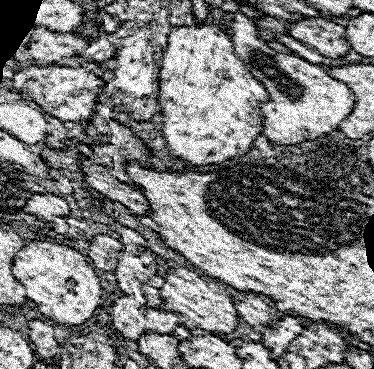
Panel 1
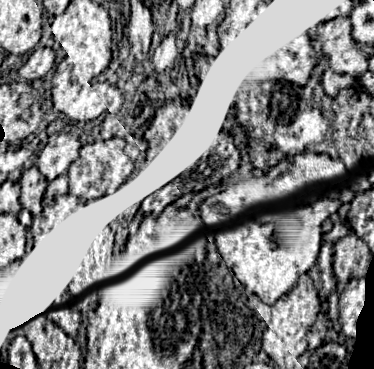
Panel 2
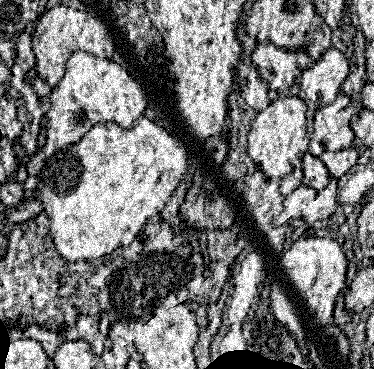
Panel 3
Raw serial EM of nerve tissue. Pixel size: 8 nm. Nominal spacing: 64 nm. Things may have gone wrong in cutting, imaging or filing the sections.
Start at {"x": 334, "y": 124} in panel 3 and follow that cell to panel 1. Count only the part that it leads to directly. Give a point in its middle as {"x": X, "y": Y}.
{"x": 214, "y": 355}

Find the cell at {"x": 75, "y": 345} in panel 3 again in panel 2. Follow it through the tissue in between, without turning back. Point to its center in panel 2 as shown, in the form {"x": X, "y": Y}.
{"x": 349, "y": 59}

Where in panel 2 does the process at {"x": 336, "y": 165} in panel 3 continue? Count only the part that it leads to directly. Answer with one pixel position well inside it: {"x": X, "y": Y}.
{"x": 5, "y": 198}

